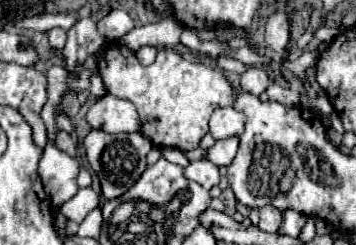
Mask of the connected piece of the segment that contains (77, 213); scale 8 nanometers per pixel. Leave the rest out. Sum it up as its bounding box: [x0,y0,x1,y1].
[60,187,100,223]

